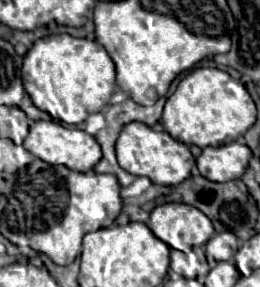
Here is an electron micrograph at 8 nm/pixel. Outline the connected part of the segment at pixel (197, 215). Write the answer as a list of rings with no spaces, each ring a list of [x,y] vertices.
[[[162,204],[162,206],[154,208],[150,214],[148,228],[154,232],[156,238],[160,238],[170,248],[176,248],[180,252],[190,252],[194,246],[204,246],[210,240],[210,236],[214,234],[214,226],[212,226],[210,218],[206,218],[206,214],[202,214],[200,210],[194,210],[192,206],[186,206],[186,204]]]

